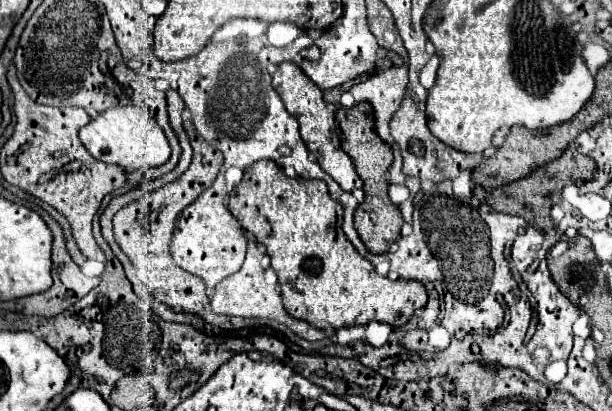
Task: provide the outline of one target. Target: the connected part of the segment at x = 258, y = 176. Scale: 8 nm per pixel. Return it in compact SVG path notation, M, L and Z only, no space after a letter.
M260 160L252 164L248 172L244 172L240 184L230 192L230 212L246 232L264 244L266 254L270 256L270 266L278 276L284 308L292 318L304 320L320 330L326 330L326 326L338 330L344 326L368 324L372 320L398 328L410 320L414 310L424 308L428 302L426 290L420 282L394 282L386 276L380 276L372 262L360 258L360 254L352 250L352 244L344 238L344 234L340 234L342 206L330 198L324 180L288 178L276 162Z

